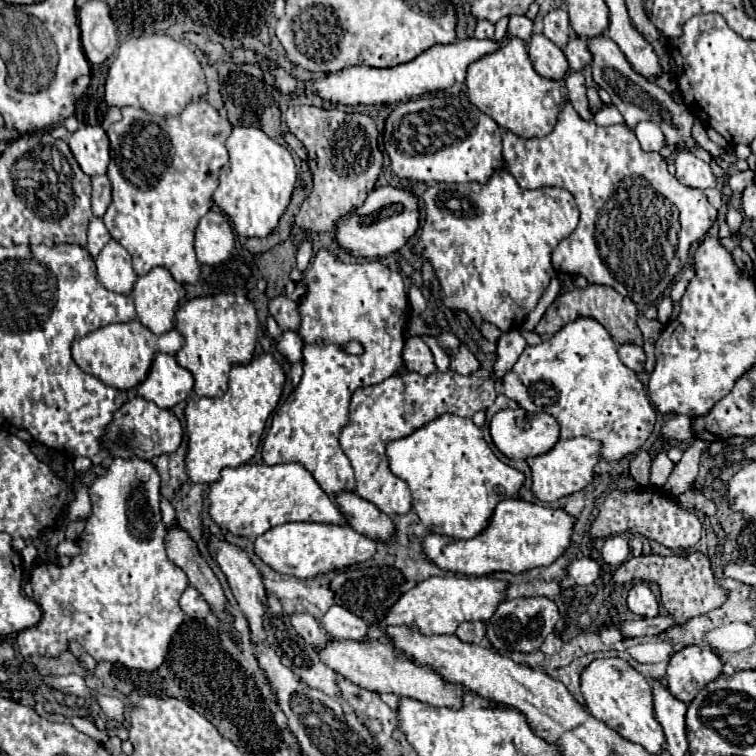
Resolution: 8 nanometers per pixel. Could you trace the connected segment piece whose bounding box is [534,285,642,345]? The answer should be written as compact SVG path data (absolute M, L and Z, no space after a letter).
M588 285L584 289L580 287L572 287L568 291L564 291L562 295L556 297L552 309L544 315L544 319L540 319L540 323L536 325L536 333L556 333L560 331L566 323L578 319L578 317L592 317L596 319L600 325L606 327L606 331L612 335L612 339L616 343L634 343L634 345L642 345L642 333L636 325L636 317L638 317L638 309L636 305L630 301L630 297L622 297L618 295L618 291L614 291L612 287L606 285Z

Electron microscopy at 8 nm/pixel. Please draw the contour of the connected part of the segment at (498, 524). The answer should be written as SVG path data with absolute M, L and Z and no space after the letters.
M520 499L500 501L482 533L472 539L450 539L440 533L428 533L422 539L424 555L440 569L464 575L490 575L498 571L522 573L532 567L550 565L570 545L574 519L562 509L550 509Z

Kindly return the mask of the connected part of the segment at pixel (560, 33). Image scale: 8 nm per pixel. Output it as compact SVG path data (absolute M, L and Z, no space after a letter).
M558 7L552 9L546 17L544 17L544 35L556 43L558 47L564 47L568 43L570 37L570 23L568 23L568 13L566 9Z

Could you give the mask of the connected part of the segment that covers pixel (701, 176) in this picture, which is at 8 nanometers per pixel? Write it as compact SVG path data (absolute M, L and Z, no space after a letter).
M676 155L676 179L682 185L696 187L696 189L706 189L706 187L716 187L716 175L712 173L712 167L698 159L696 155Z

